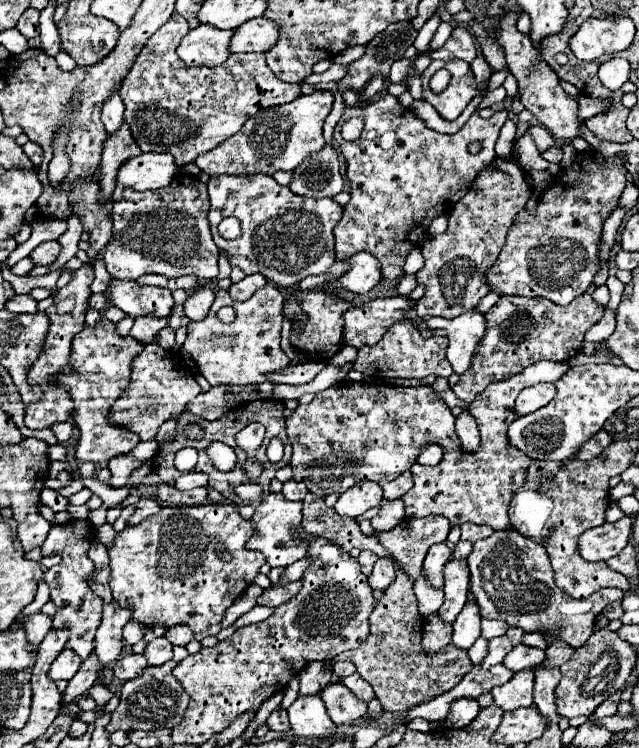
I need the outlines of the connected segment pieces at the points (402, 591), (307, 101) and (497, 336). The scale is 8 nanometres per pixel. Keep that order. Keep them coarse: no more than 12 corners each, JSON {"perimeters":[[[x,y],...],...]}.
{"perimeters":[[[414,579],[394,583],[350,661],[384,711],[450,691],[474,667],[452,643],[422,649]],[[334,95],[260,109],[196,159],[208,175],[292,171],[324,147]],[[500,297],[468,373],[470,403],[536,361],[568,361],[604,309]]]}

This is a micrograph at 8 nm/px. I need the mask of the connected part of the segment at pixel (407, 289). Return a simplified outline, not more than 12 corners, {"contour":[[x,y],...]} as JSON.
{"contour":[[408,273],[400,279],[398,295],[408,295],[418,285],[414,275]]}

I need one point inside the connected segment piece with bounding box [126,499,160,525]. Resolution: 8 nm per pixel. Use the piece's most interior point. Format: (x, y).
(145, 507)

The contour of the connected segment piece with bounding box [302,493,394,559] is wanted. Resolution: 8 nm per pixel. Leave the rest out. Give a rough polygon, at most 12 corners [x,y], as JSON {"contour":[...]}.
{"contour":[[308,493],[302,527],[344,551],[372,551],[394,559],[354,519],[340,517],[324,499]]}

